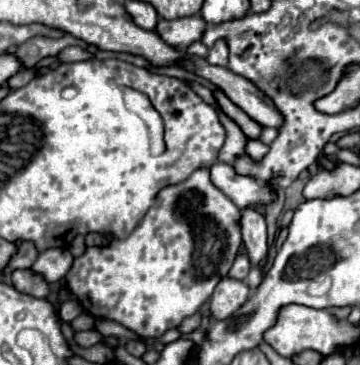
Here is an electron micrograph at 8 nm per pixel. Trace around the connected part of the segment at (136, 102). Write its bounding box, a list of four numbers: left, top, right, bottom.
[123,88,165,156]

